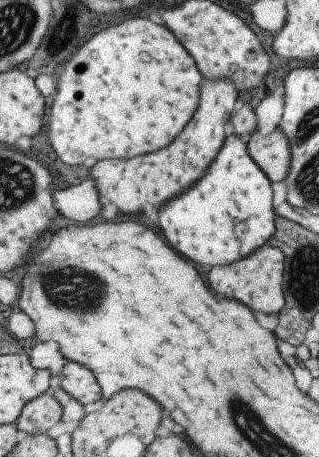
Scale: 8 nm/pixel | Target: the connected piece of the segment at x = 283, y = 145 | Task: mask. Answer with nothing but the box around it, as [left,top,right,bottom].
[247,127,291,183]

